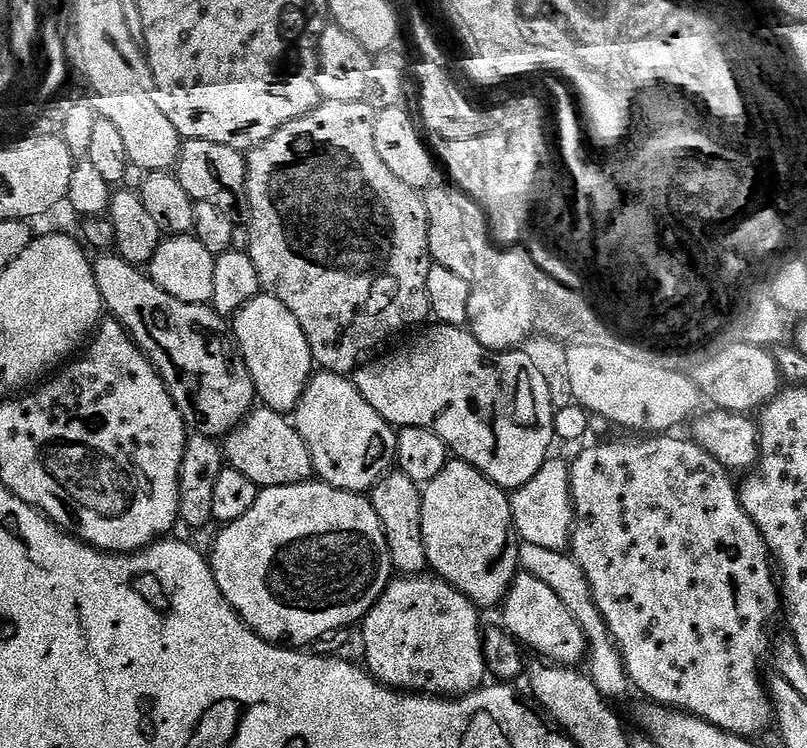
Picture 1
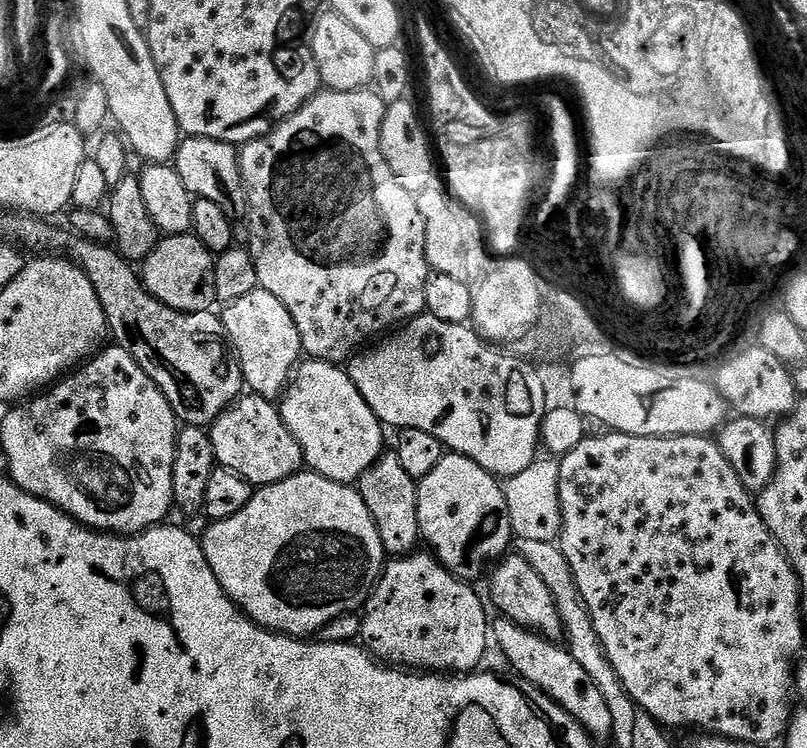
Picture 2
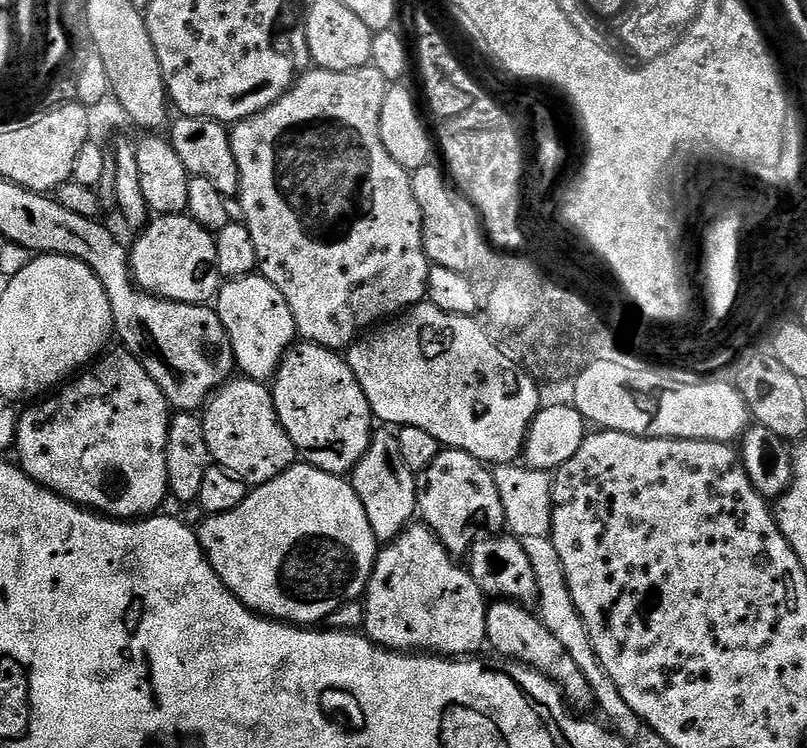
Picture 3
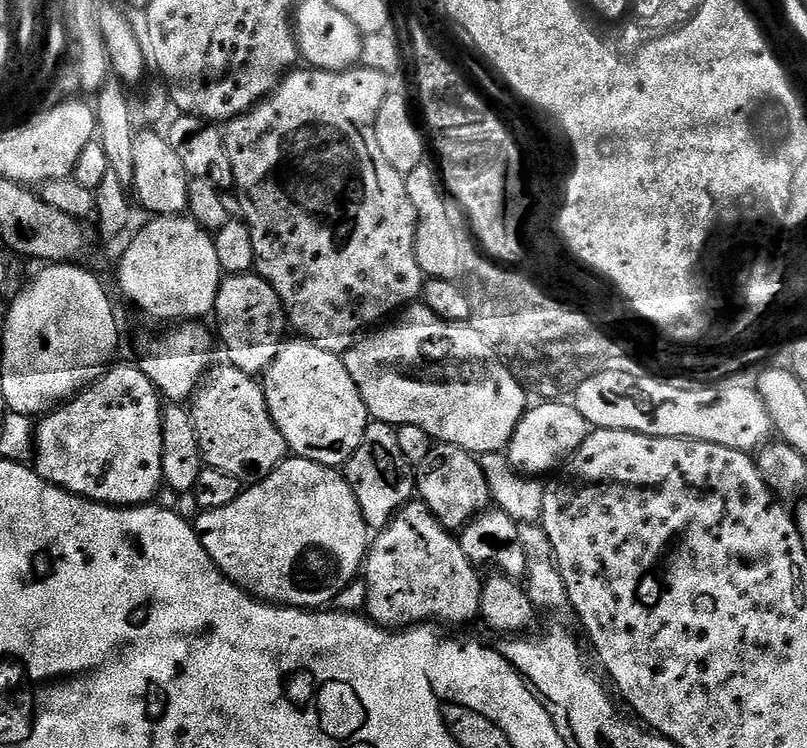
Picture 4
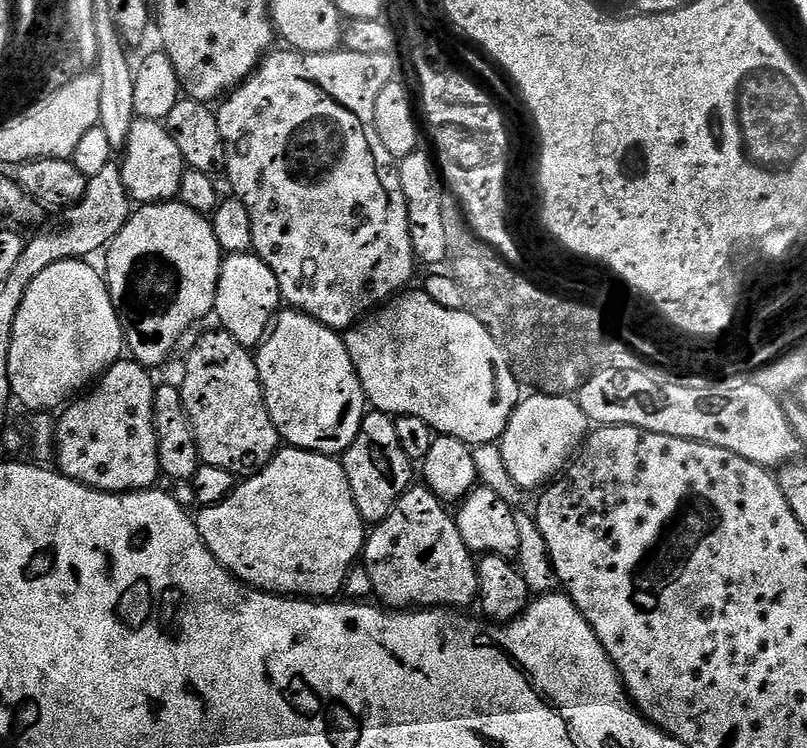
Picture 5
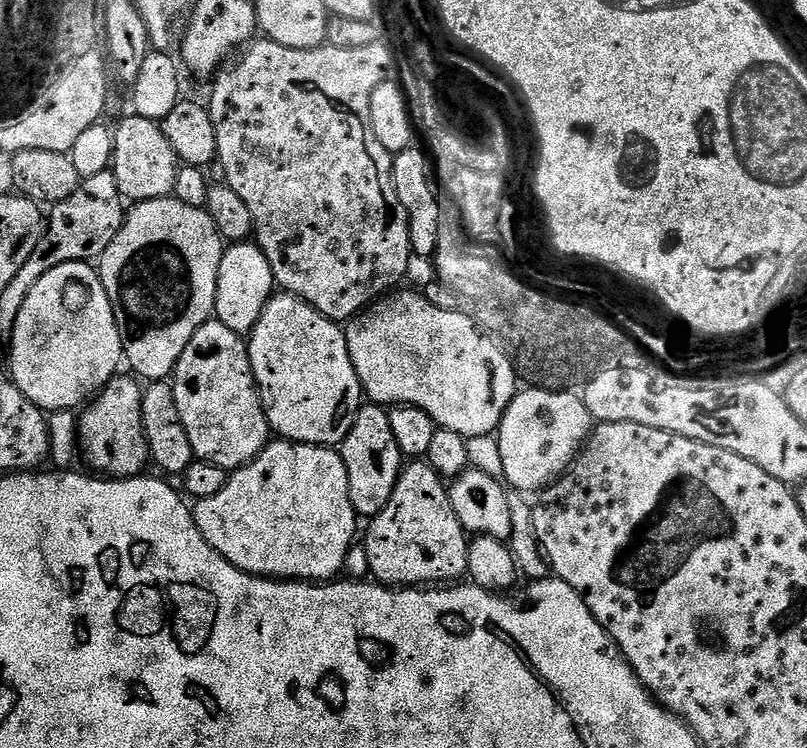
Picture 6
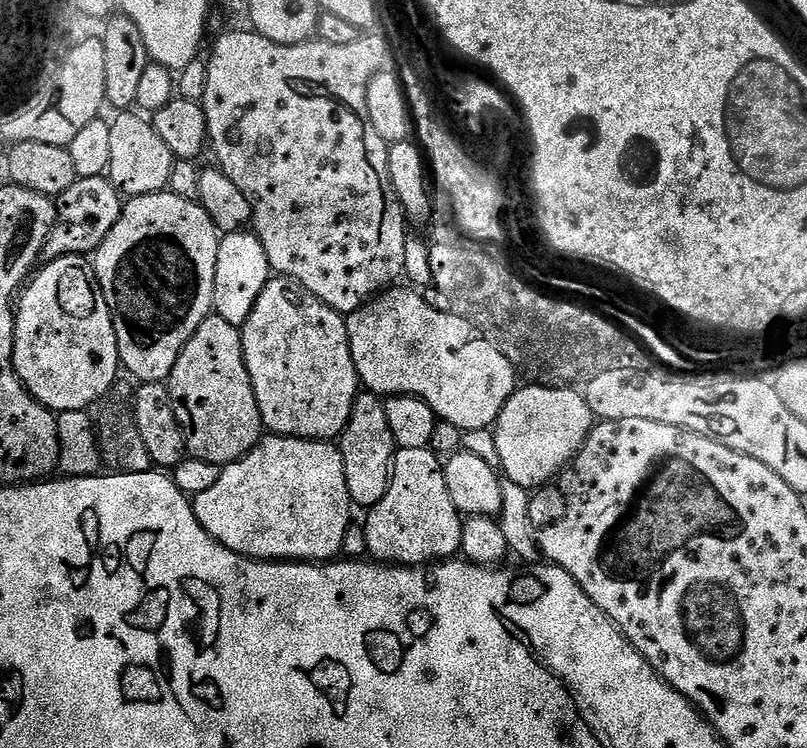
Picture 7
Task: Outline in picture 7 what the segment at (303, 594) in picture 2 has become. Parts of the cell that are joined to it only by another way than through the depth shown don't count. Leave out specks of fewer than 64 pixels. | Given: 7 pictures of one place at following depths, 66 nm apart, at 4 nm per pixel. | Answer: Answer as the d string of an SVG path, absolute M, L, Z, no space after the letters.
M268 434L261 439L259 444L255 444L246 455L232 464L225 464L221 467L218 482L214 482L214 487L205 490L204 493L191 497L192 513L198 518L202 530L210 534L210 538L217 540L226 550L232 550L234 554L245 556L249 560L259 560L261 562L332 562L341 555L346 530L353 523L352 512L354 505L350 498L350 490L346 486L346 466L342 462L342 454L335 443L326 440L303 440L297 436L277 436Z

